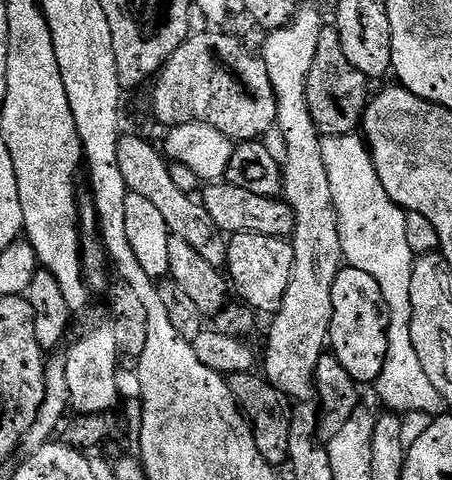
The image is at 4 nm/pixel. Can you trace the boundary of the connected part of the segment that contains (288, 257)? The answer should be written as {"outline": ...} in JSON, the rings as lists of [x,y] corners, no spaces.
{"outline":[[[260,233],[233,236],[226,249],[226,266],[229,282],[238,290],[243,304],[256,313],[273,313],[280,309],[288,281],[292,277],[294,245],[286,239],[264,237]]]}

